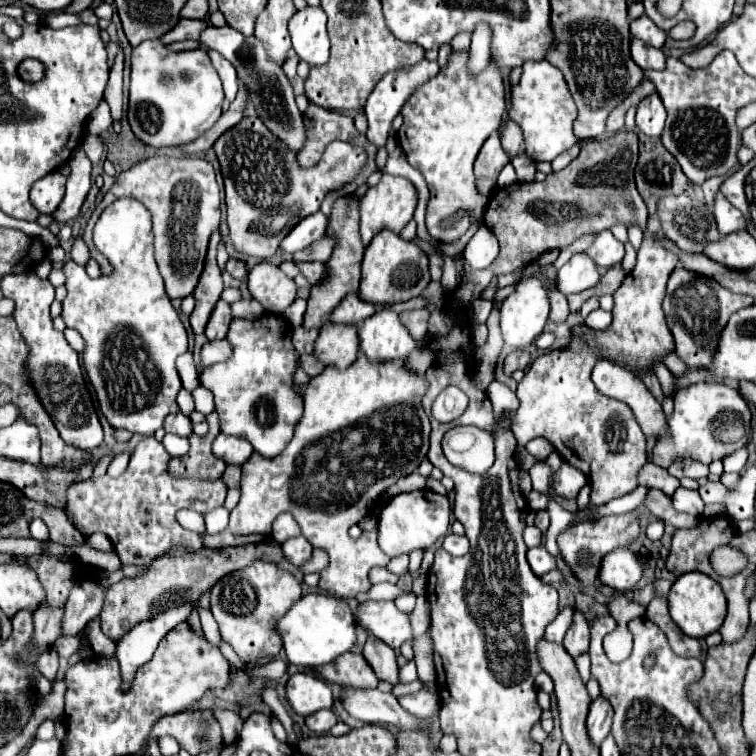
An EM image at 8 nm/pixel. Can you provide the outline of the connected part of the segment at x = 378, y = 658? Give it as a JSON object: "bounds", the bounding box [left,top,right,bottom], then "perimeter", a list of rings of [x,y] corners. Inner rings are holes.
{"bounds":[362,635,400,685],"perimeter":[[[368,635],[368,641],[362,649],[362,655],[368,661],[368,665],[374,669],[374,673],[380,681],[388,681],[392,685],[396,685],[400,681],[396,655],[388,645],[382,645],[382,641]]]}

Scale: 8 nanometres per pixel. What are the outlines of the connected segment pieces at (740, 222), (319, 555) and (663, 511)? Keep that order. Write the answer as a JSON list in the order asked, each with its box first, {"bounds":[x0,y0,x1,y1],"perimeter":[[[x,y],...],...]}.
[{"bounds":[714,191,746,235],"perimeter":[[[720,191],[716,193],[716,199],[714,199],[714,217],[718,223],[720,235],[728,235],[728,233],[746,229],[746,221],[742,217],[742,213],[736,207],[732,207]]]},{"bounds":[300,549,328,573],"perimeter":[[[313,549],[312,559],[306,563],[306,565],[302,565],[300,569],[302,569],[302,573],[320,573],[326,565],[328,565],[328,553],[324,553],[322,549]]]},{"bounds":[644,489,694,529],"perimeter":[[[650,489],[646,495],[646,503],[644,503],[658,519],[662,519],[664,523],[674,525],[676,529],[680,527],[692,527],[694,523],[694,515],[690,513],[682,513],[676,511],[672,507],[672,497],[668,497],[666,493],[662,493],[660,489]]]}]

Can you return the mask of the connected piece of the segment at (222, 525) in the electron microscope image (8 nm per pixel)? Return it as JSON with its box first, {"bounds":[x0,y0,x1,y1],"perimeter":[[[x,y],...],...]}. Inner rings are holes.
{"bounds":[206,507,230,535],"perimeter":[[[218,507],[218,509],[210,511],[206,515],[206,533],[210,533],[210,535],[222,533],[226,529],[226,525],[228,525],[228,515],[230,513],[224,507]]]}

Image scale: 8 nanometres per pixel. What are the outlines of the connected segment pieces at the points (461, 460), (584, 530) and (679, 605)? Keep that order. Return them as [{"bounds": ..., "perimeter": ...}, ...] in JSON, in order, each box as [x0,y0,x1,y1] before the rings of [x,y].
[{"bounds":[442,425,494,473],"perimeter":[[[474,425],[450,429],[442,441],[442,449],[448,461],[472,473],[486,473],[488,467],[492,467],[494,433],[492,431],[480,433],[482,437],[478,437],[478,427]]]},{"bounds":[558,511,640,587],"perimeter":[[[628,511],[622,515],[608,515],[608,517],[600,517],[598,521],[580,521],[572,525],[568,531],[558,535],[558,547],[564,561],[578,577],[578,581],[590,587],[598,579],[602,557],[612,549],[618,549],[620,545],[630,545],[638,537],[638,533],[640,533],[640,513]]]},{"bounds":[668,571,726,639],"perimeter":[[[698,571],[684,573],[676,579],[676,583],[672,585],[670,595],[668,595],[668,605],[670,605],[670,617],[674,619],[674,623],[686,635],[692,635],[696,639],[718,631],[726,617],[726,597],[724,597],[720,585],[712,577],[698,573]]]}]

